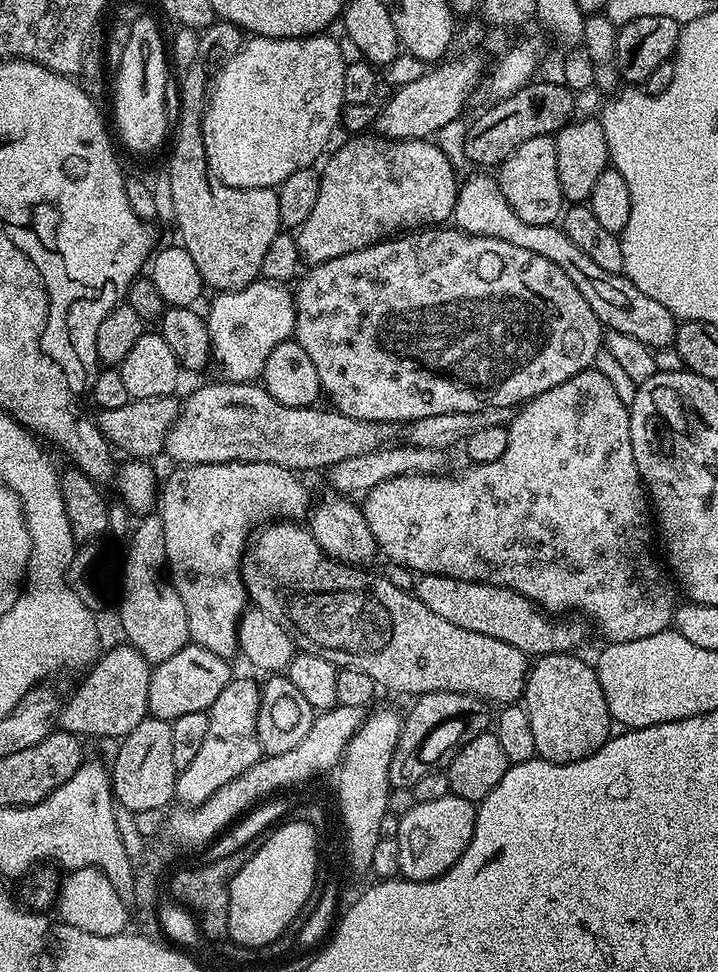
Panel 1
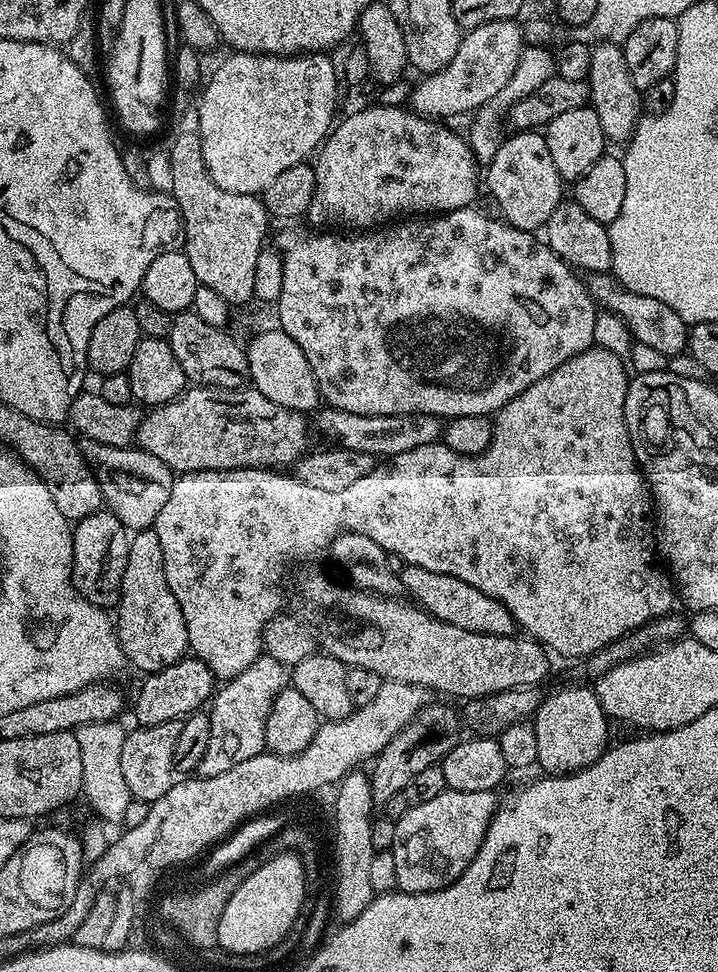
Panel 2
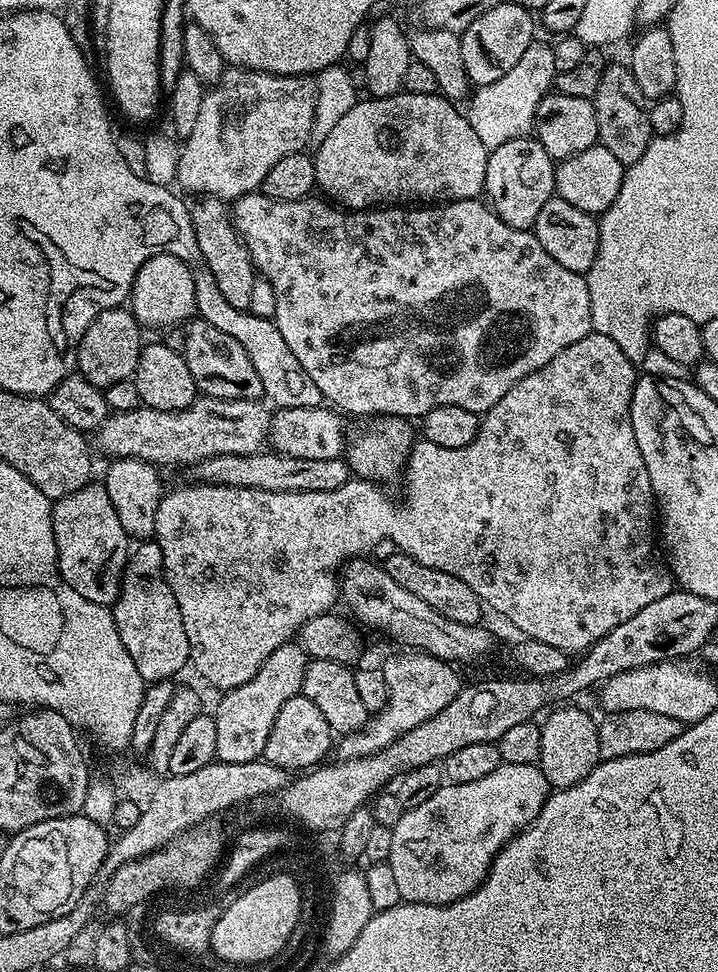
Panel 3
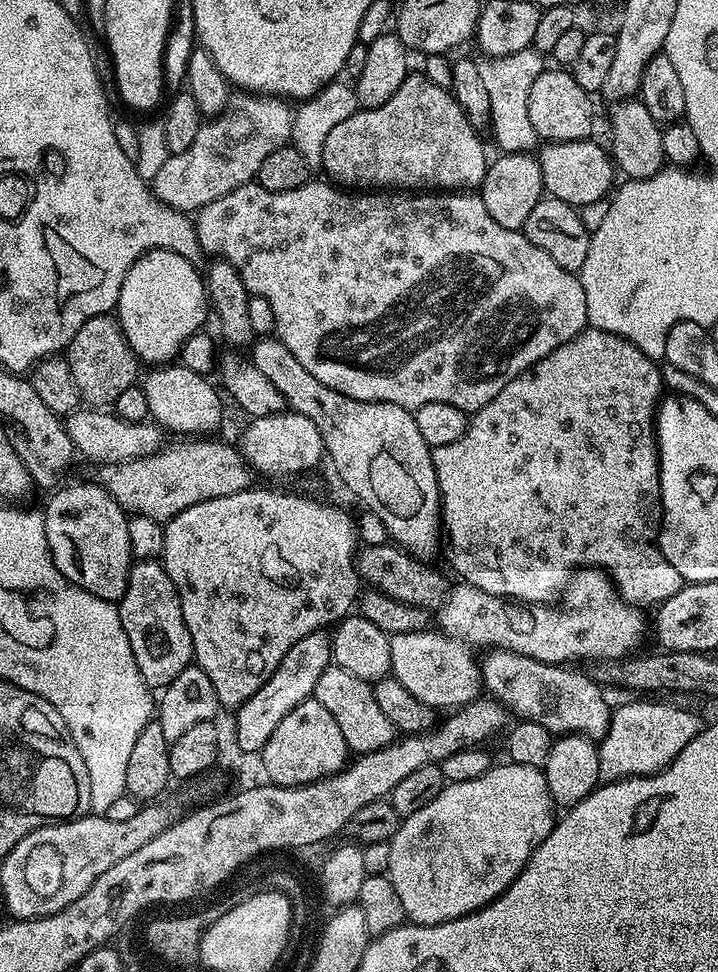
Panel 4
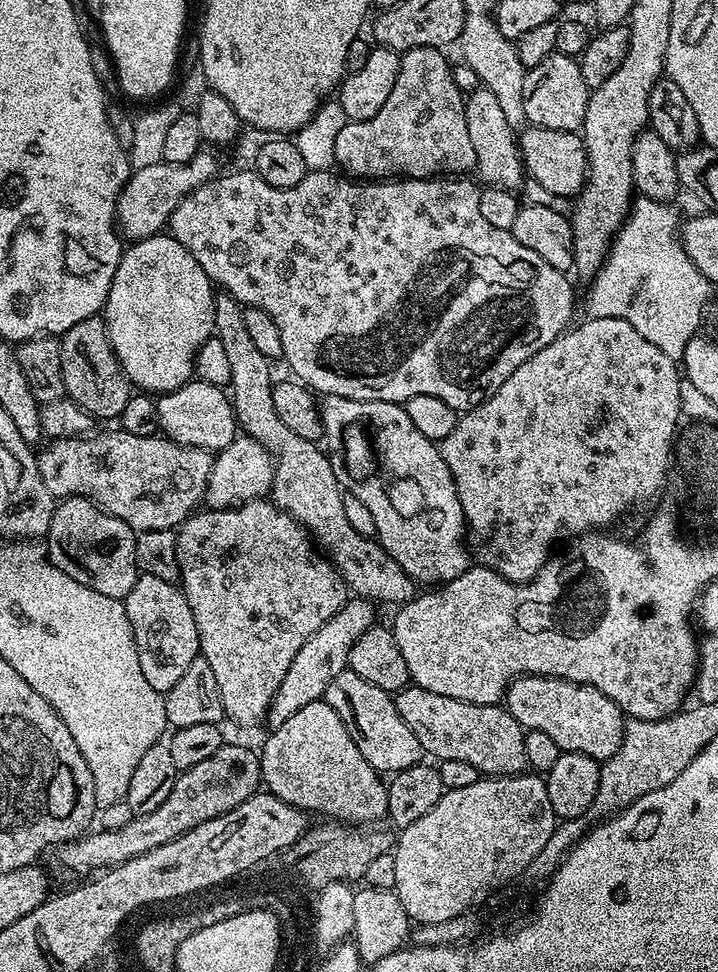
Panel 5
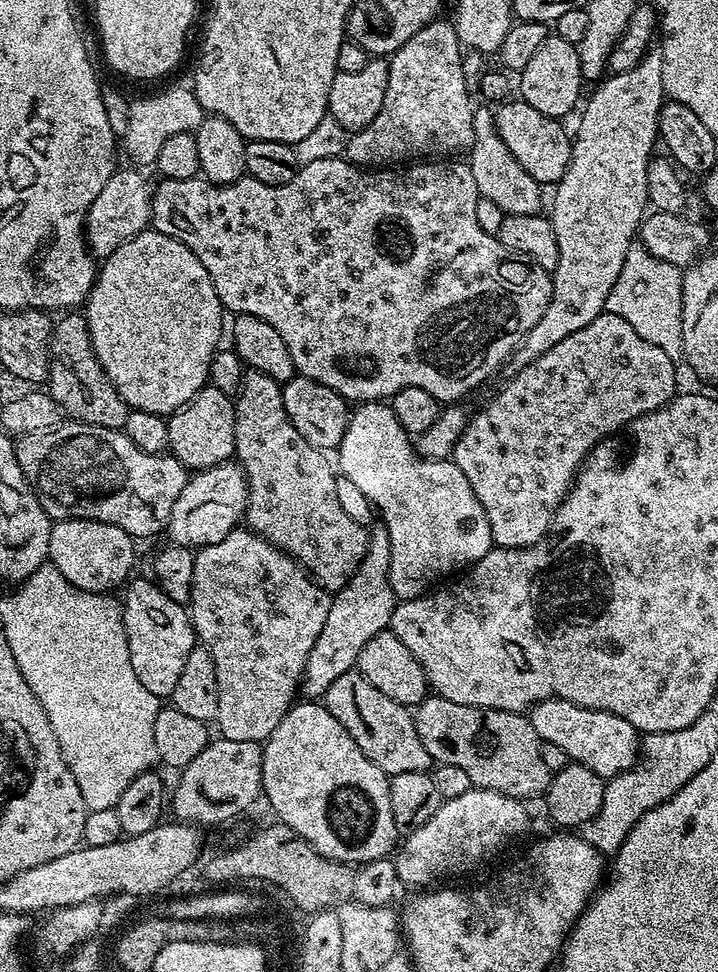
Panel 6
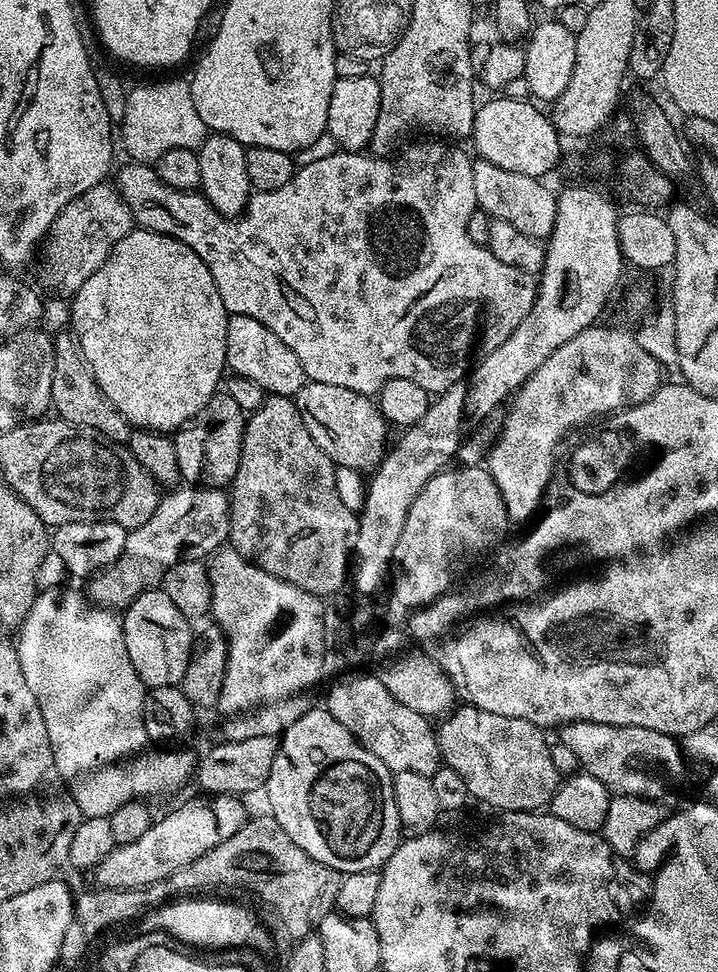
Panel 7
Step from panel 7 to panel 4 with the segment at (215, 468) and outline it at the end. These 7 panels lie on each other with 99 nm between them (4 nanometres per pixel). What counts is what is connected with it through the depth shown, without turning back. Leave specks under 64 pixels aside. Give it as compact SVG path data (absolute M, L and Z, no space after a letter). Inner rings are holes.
M179 362L152 366L147 371L148 373L145 376L143 373L142 376L146 406L149 417L159 424L161 429L169 430L170 428L181 432L184 435L181 437L184 438L200 438L205 434L215 433L212 431L224 420L225 401L217 385L209 377L194 374L194 370L186 370Z

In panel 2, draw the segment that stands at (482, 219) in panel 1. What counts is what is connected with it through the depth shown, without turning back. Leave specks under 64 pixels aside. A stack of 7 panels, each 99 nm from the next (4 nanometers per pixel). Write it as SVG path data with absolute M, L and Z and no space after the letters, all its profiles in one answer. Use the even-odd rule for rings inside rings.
M606 272L589 275L586 287L593 301L605 313L617 316L626 325L628 331L632 333L635 343L646 343L651 349L658 350L667 357L676 356L687 349L690 326L682 318L678 318L678 314L674 310L670 310L670 306L666 306L666 302L658 302L658 298L646 298L634 294L629 288L623 288L615 276Z

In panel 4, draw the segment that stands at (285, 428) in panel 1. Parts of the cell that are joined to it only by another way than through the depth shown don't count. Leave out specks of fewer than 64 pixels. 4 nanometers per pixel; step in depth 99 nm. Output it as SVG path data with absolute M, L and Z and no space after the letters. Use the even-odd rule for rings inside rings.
M81 406L75 412L69 412L64 420L64 428L70 434L70 440L77 453L81 457L84 455L88 460L94 460L94 464L98 466L121 464L127 460L149 456L160 451L165 443L165 433L159 424L148 420L126 422L118 418L115 411L101 410L96 406Z

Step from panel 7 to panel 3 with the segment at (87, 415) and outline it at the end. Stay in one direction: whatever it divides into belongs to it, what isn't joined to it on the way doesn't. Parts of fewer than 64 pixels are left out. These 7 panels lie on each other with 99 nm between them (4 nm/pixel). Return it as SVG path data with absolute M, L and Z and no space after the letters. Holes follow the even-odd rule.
M127 307L102 310L102 314L98 314L94 322L90 322L86 334L82 334L82 342L76 351L79 375L84 376L86 382L101 390L114 386L114 382L133 379L142 347L140 332L142 326Z

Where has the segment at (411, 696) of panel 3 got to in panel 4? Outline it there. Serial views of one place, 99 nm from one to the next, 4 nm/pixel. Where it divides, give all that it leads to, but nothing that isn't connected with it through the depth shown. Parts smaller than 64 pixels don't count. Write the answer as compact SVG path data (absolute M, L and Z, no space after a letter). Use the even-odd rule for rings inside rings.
M577 568L568 578L558 602L551 604L521 604L509 602L505 597L486 594L486 590L478 590L470 584L457 583L444 599L444 605L438 609L440 628L448 636L440 632L407 632L390 639L391 675L396 677L402 686L418 698L426 706L434 710L455 710L461 704L468 704L481 695L480 665L477 657L472 657L468 648L491 650L493 648L508 648L518 654L526 654L538 662L547 664L571 665L572 660L622 660L635 653L636 648L644 640L644 616L639 607L626 604L620 598L615 584L607 572L599 568Z

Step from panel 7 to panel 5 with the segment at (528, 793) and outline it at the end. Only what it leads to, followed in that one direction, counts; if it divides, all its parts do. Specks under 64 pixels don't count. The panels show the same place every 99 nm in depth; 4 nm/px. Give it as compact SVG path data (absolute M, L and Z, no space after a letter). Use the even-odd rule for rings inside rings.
M409 686L401 688L394 696L398 706L398 714L402 714L402 722L414 730L414 738L418 738L421 749L437 761L454 758L457 762L470 762L474 770L478 770L485 777L490 776L518 776L528 768L526 758L525 729L500 704L475 704L462 702L458 698L446 698L446 694L434 694L425 688Z

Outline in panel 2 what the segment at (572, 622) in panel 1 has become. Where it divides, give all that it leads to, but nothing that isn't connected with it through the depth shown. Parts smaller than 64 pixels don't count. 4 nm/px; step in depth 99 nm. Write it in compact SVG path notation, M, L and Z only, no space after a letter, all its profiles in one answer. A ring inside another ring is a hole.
M405 564L400 572L400 586L424 611L450 626L458 626L458 630L495 636L511 636L517 631L516 620L502 602L490 598L490 594L482 594L482 590L474 590L474 586L462 582L462 578L450 578L450 574L438 574L434 570L422 570L422 566Z

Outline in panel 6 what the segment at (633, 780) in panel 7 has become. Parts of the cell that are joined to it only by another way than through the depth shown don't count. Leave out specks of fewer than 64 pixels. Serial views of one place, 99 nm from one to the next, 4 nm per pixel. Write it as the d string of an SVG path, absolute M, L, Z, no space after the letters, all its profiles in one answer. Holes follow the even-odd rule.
M543 700L531 705L530 719L538 738L550 746L559 746L574 764L594 770L594 774L611 778L630 770L642 752L642 740L634 726L618 714L606 710L580 708L565 700Z

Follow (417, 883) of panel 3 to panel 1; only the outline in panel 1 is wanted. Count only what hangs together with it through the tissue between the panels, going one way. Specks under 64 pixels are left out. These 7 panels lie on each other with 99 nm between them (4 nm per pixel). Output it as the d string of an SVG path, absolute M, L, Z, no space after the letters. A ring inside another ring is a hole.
M454 795L434 798L434 802L415 804L400 818L398 842L399 875L405 880L437 880L470 846L474 834L477 805Z

